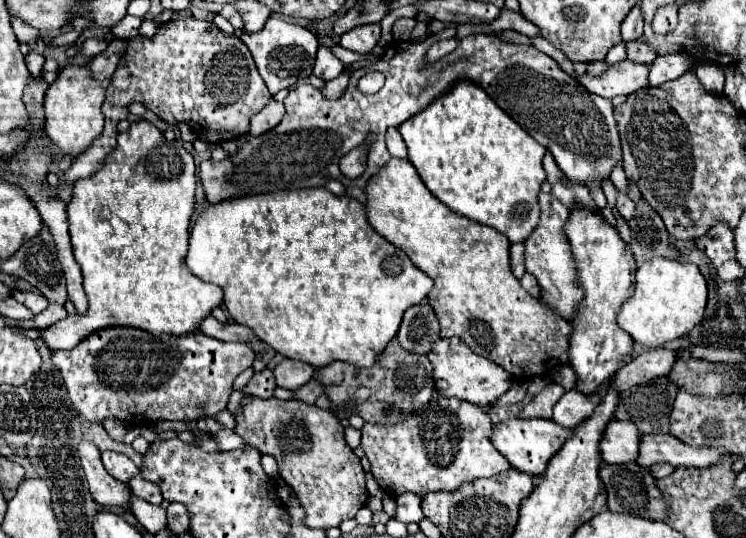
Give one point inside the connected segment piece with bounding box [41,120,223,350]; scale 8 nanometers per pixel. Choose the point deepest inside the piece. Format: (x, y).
(129, 223)

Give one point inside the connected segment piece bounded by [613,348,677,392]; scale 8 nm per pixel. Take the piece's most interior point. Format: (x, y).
(654, 363)

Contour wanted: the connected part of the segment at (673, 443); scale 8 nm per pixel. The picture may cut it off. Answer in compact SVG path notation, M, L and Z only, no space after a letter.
M645 434L641 438L641 450L637 462L645 468L653 464L667 462L671 466L687 466L687 468L709 468L715 462L721 462L729 456L721 448L707 446L689 446L675 438L673 434Z

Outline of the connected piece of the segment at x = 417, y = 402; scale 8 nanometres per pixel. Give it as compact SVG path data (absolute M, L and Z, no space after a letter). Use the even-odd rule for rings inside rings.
M393 338L387 348L377 356L377 362L371 368L357 368L347 362L333 362L317 370L317 378L323 382L327 396L333 404L333 410L341 418L351 414L361 416L371 424L397 422L403 414L411 414L427 404L435 392L433 388L433 364L427 356L407 352Z

